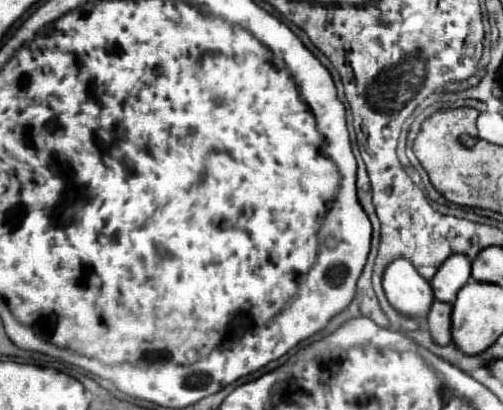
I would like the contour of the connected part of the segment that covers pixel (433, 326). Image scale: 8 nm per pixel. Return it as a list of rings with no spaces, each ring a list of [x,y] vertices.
[[[433,300],[427,314],[427,330],[435,344],[451,344],[451,304]]]

